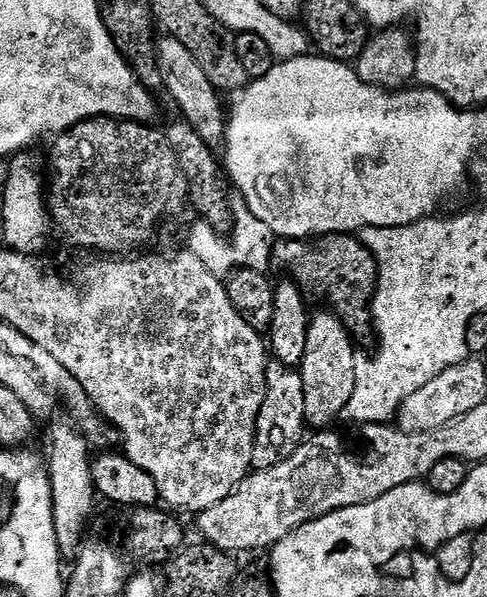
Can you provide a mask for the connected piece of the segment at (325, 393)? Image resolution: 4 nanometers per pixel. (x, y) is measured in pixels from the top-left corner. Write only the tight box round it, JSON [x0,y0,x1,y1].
[297,309,355,428]

